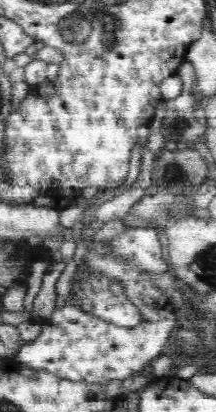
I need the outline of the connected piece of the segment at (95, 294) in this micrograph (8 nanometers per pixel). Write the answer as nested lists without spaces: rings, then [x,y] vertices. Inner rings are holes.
[[[93,275],[77,293],[81,295],[79,308],[87,313],[121,327],[137,327],[143,323],[139,309],[126,298],[126,289],[117,280]]]

